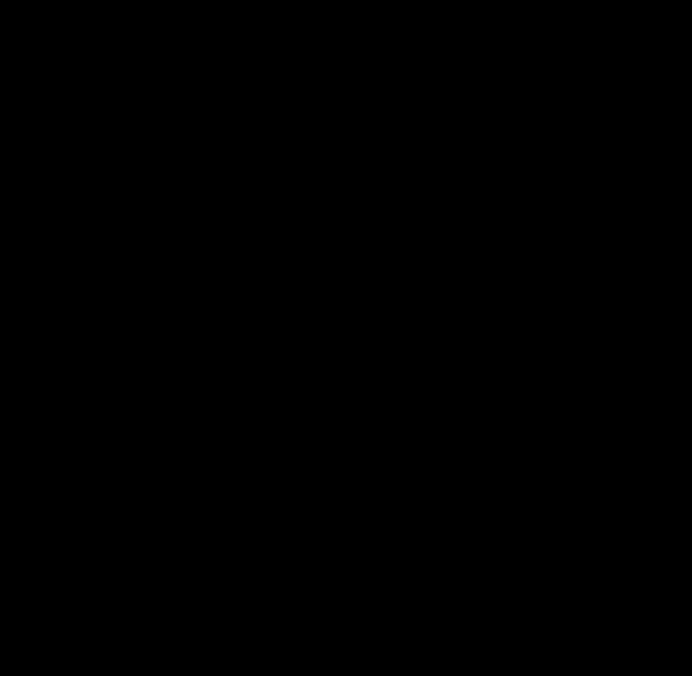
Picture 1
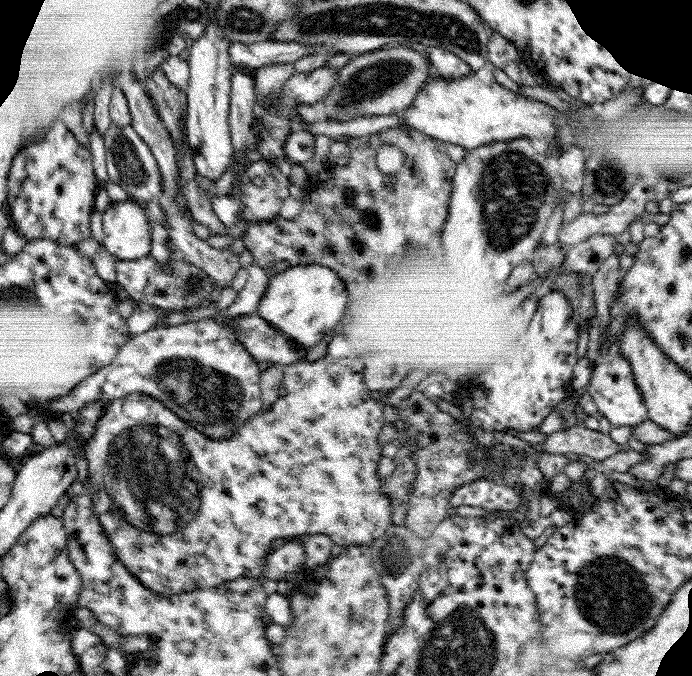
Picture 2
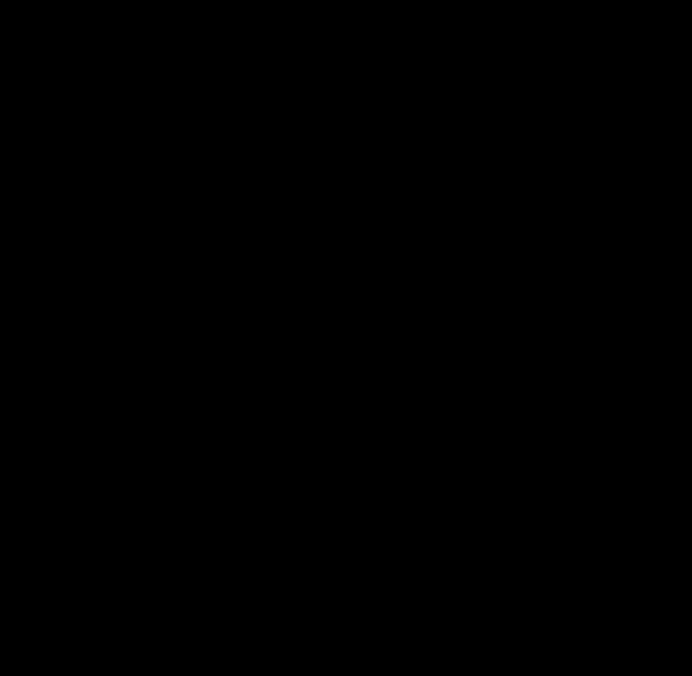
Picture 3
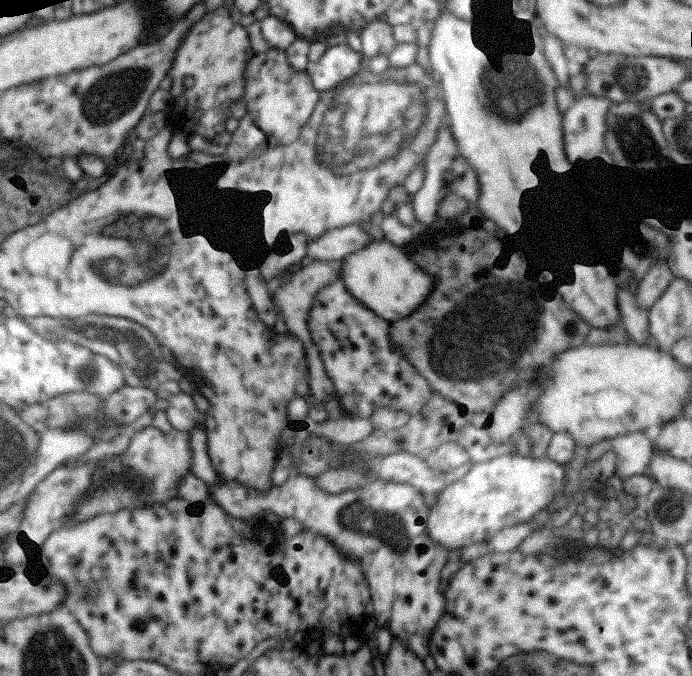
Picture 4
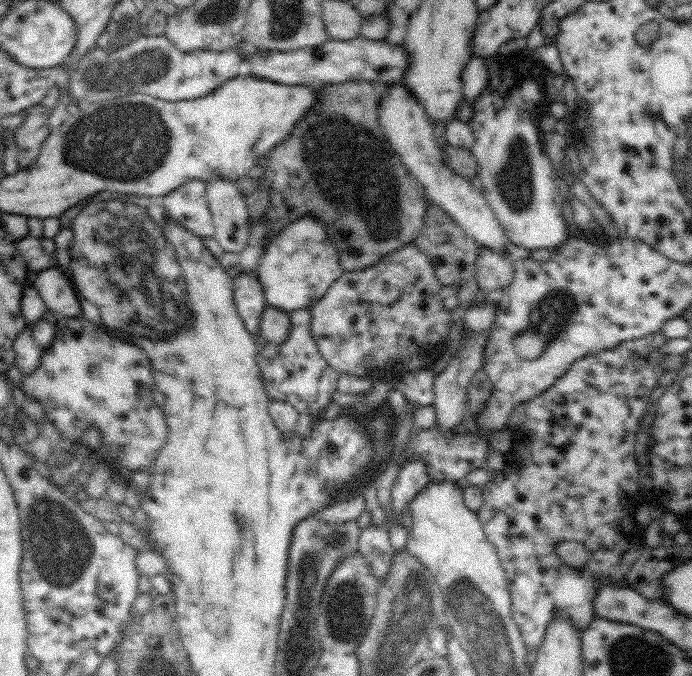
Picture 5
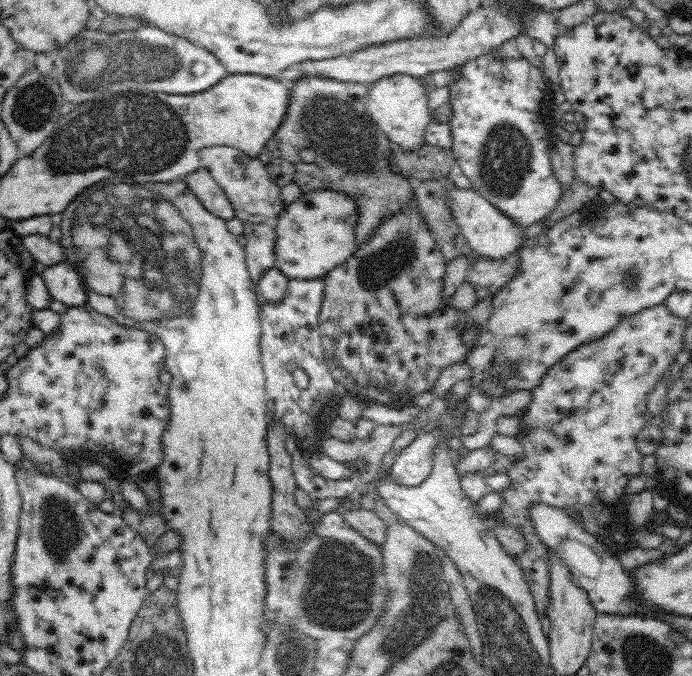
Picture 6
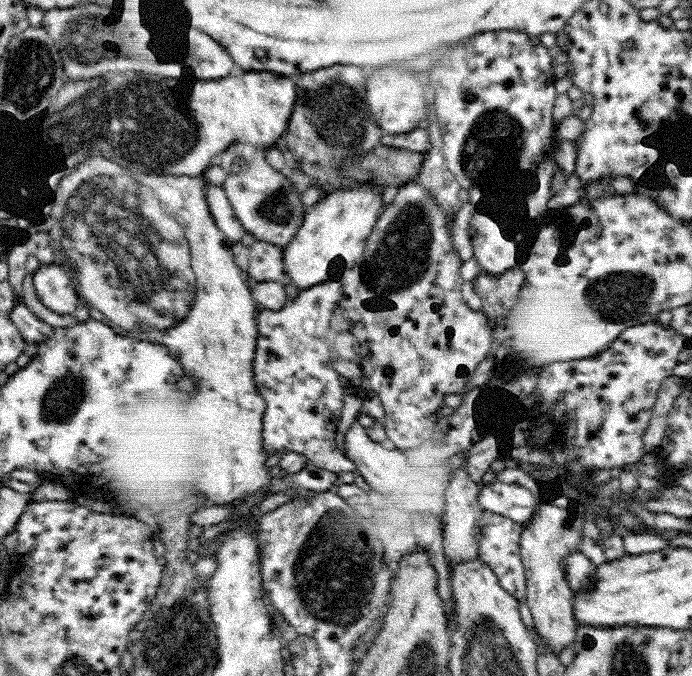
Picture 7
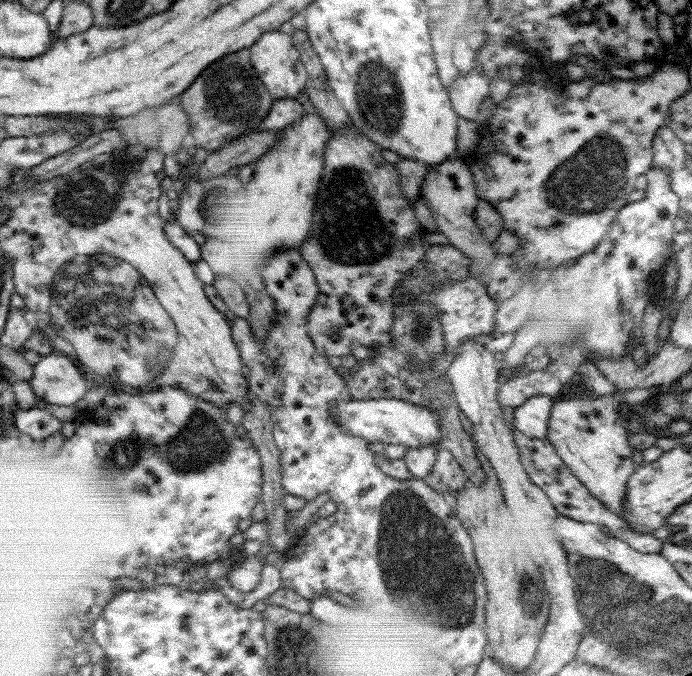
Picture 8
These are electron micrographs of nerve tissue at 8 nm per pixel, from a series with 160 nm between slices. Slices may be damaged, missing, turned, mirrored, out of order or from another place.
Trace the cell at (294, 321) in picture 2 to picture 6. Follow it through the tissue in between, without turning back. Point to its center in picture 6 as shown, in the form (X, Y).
(318, 232)

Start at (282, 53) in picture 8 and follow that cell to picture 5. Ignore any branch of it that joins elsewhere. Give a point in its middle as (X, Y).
(404, 121)

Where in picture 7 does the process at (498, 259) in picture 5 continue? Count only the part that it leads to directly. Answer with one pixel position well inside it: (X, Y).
(500, 295)

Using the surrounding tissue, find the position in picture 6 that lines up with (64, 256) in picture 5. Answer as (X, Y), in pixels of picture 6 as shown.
(79, 256)

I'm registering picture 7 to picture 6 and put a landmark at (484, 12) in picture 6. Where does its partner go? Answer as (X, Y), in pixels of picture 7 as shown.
(480, 12)

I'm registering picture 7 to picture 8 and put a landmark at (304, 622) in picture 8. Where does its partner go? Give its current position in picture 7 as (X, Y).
(195, 576)

